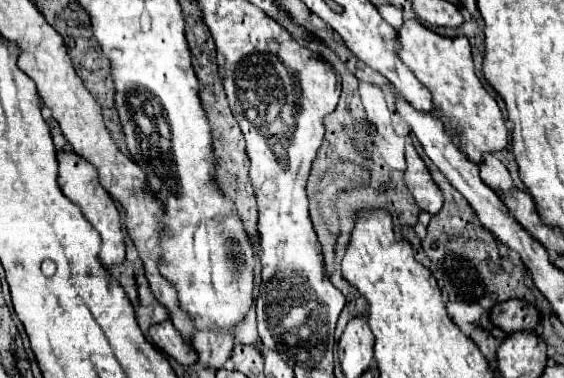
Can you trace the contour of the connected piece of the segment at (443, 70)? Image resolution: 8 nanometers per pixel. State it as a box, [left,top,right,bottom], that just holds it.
[397,18,507,164]

